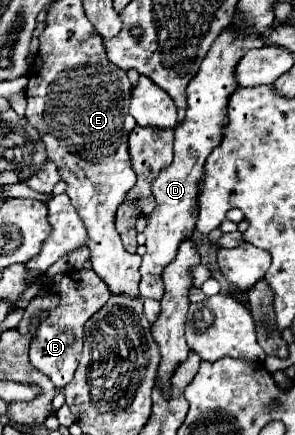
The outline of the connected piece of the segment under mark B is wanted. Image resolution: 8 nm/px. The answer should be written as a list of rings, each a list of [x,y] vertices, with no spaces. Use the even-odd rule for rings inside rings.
[[[71,270],[59,284],[49,284],[45,296],[37,296],[29,306],[39,302],[37,308],[49,310],[49,316],[39,324],[37,336],[31,342],[31,364],[47,374],[57,388],[65,386],[77,368],[77,356],[83,348],[83,324],[109,300],[111,292],[107,284],[93,270]],[[77,310],[77,312],[75,312]],[[77,322],[77,324],[75,324]]]

